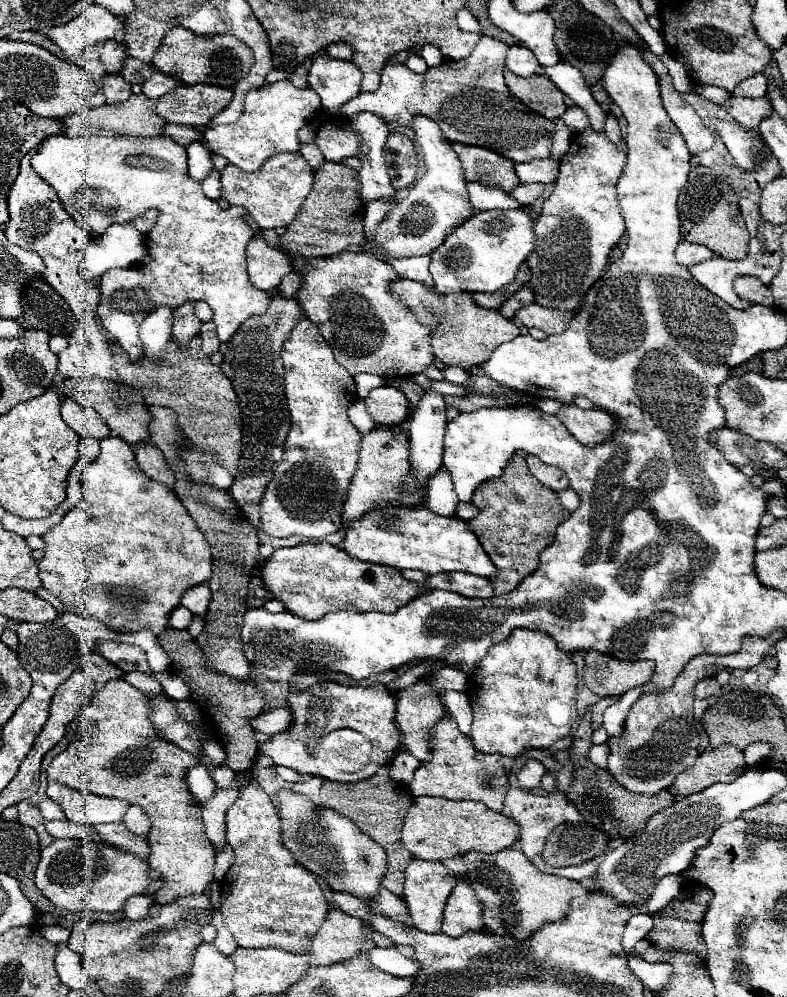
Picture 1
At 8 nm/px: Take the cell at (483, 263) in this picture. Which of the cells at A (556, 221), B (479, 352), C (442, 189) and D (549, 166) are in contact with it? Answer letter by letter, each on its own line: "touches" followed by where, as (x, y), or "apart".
A: touches (533, 242)
B: touches (450, 293)
C: touches (451, 232)
D: apart

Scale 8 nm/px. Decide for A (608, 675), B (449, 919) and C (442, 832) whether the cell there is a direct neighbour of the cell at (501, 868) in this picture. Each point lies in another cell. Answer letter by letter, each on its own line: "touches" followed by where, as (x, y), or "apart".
A: apart
B: touches (478, 900)
C: touches (488, 852)

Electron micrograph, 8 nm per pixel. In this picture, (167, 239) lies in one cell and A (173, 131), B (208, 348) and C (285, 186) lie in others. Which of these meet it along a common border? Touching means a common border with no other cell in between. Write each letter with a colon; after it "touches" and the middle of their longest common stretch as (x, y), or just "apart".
A: touches (172, 139)
B: touches (215, 327)
C: touches (241, 207)

